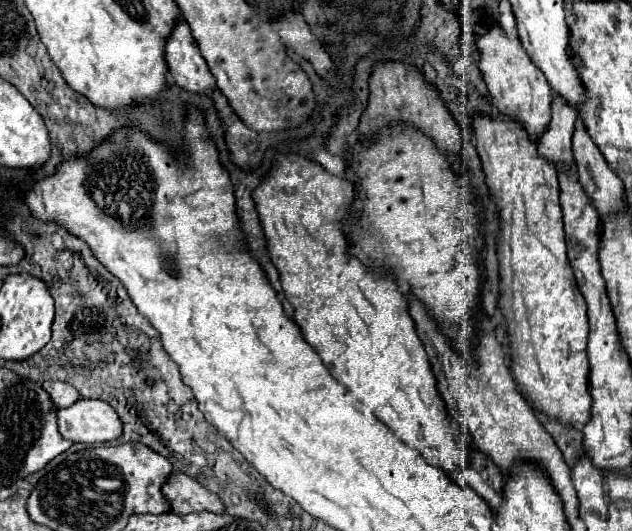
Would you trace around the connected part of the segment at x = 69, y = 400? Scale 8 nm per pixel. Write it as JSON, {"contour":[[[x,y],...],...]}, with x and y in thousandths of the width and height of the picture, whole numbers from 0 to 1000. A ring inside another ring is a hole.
{"contour":[[[98,716],[70,719],[70,734],[79,742],[82,757],[95,768],[108,768],[111,761],[117,761],[127,750],[123,734],[117,734],[108,719],[98,719]]]}

